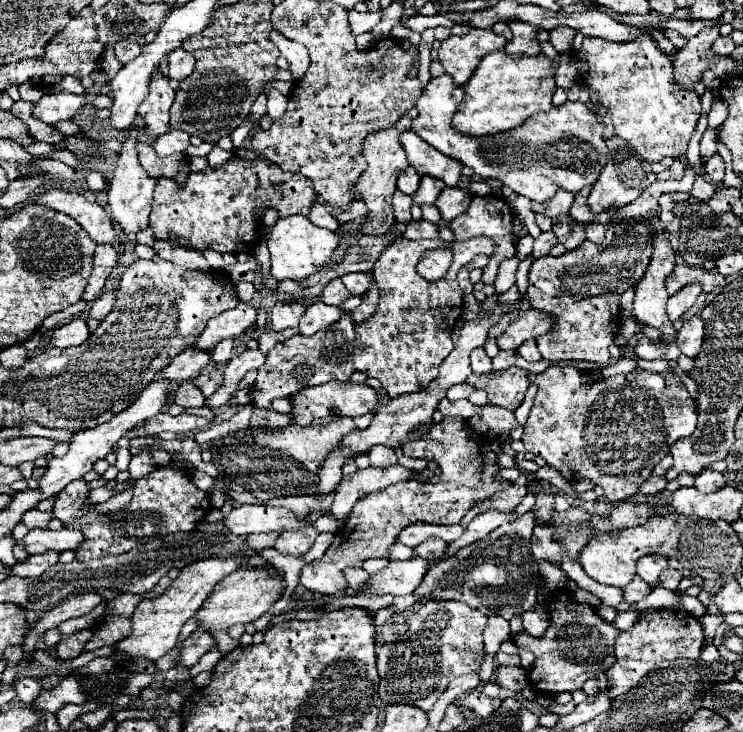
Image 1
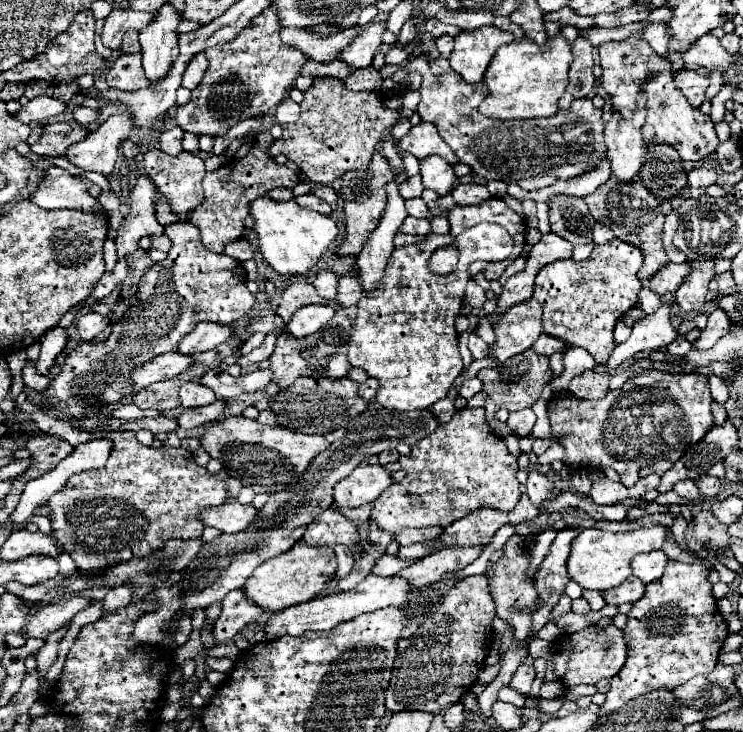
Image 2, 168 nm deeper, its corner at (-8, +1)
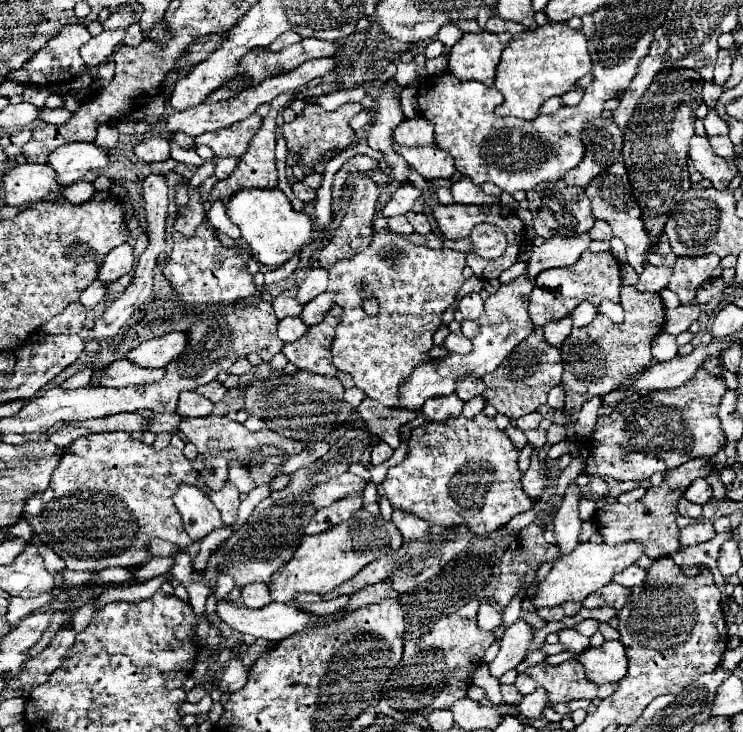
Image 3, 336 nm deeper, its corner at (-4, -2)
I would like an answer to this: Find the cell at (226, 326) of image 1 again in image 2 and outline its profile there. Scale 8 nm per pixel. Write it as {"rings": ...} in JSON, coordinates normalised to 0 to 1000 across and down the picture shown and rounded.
{"rings":[[[269,441],[258,455],[253,455],[242,471],[237,474],[237,482],[258,485],[266,480],[283,480],[299,466],[304,466],[315,449],[310,444],[288,444],[288,441]]]}

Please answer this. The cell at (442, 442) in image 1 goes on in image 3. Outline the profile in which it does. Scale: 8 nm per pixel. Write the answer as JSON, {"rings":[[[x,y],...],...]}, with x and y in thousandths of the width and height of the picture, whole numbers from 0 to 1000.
{"rings":[[[643,566],[638,571],[616,568],[616,571],[603,571],[598,577],[565,579],[555,585],[549,609],[552,615],[546,626],[536,637],[528,637],[514,658],[517,675],[530,697],[552,699],[560,708],[592,719],[630,716],[633,727],[649,732],[676,721],[692,702],[708,699],[719,689],[719,683],[713,683],[700,664],[703,653],[697,645],[700,617],[689,609],[686,598],[668,585],[665,574],[659,574],[654,566]]]}

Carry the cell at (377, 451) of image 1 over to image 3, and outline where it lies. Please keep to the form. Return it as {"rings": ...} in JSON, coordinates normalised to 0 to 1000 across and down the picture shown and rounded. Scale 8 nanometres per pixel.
{"rings":[[[514,604],[514,607],[509,607],[509,609],[501,612],[501,634],[503,634],[503,637],[517,634],[528,620],[530,620],[530,615],[528,615],[520,604]]]}

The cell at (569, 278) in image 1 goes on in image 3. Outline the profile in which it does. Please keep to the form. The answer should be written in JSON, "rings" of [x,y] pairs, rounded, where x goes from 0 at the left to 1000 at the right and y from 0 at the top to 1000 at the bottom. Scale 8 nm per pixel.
{"rings":[[[789,342],[775,361],[762,363],[762,366],[740,366],[721,377],[719,396],[713,402],[711,426],[719,445],[732,445],[732,443],[756,437],[783,413],[797,413],[802,421],[808,418],[810,410],[834,415],[834,393],[837,393],[834,361],[824,350],[824,344],[799,347]]]}

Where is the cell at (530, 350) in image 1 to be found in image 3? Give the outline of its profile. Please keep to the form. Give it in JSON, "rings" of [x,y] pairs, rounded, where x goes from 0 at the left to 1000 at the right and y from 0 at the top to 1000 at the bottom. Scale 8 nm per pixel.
{"rings":[[[767,432],[759,434],[759,437],[754,437],[754,440],[735,443],[735,445],[732,445],[732,464],[735,464],[738,470],[743,470],[743,473],[754,473],[754,470],[762,464],[762,459],[767,456],[767,451],[770,451],[770,437],[767,437]]]}

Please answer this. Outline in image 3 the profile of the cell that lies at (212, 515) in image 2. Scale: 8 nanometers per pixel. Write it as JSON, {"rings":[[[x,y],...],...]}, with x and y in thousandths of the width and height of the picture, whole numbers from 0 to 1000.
{"rings":[[[245,661],[234,675],[234,689],[245,705],[253,732],[261,740],[301,719],[296,697],[261,664]]]}

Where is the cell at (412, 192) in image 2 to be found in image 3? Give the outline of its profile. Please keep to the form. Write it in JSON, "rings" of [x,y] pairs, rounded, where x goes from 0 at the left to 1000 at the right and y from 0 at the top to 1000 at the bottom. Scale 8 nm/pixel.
{"rings":[[[546,251],[546,254],[541,254],[541,257],[536,257],[530,265],[528,265],[528,270],[522,273],[522,279],[514,284],[514,292],[517,295],[536,295],[536,292],[546,292],[552,284],[555,284],[555,279],[557,279],[557,273],[563,270],[568,265],[568,260],[563,260],[560,254],[555,254],[555,251]]]}

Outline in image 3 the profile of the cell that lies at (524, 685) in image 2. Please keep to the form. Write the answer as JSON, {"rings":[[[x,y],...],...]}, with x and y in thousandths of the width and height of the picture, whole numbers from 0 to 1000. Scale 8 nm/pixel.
{"rings":[[[762,902],[751,910],[732,904],[697,921],[694,940],[703,948],[719,945],[724,937],[735,940],[740,959],[764,959],[773,954],[802,954],[802,934],[789,929],[786,913],[778,902]]]}

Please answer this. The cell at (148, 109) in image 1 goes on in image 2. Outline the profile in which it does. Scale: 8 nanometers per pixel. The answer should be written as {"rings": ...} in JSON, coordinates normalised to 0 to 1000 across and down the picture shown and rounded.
{"rings":[[[223,1],[210,18],[207,26],[188,42],[188,61],[191,61],[191,86],[194,97],[205,111],[213,111],[226,100],[231,83],[240,72],[240,45],[237,37],[242,31],[242,18],[237,10]]]}

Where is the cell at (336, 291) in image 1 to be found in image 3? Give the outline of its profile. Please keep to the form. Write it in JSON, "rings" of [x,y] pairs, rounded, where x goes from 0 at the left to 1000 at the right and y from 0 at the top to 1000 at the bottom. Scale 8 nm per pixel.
{"rings":[[[423,366],[415,372],[409,388],[401,396],[401,410],[406,415],[423,410],[428,402],[439,399],[439,388],[441,388],[441,369],[439,366]]]}

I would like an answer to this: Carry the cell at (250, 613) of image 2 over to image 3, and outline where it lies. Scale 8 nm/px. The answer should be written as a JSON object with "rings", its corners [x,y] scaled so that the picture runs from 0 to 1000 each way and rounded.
{"rings":[[[334,798],[326,803],[323,825],[328,825],[331,831],[355,831],[363,822],[366,820],[363,820],[358,798]]]}

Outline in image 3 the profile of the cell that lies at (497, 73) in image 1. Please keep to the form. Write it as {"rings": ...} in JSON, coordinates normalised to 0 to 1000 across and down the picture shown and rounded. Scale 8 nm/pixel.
{"rings":[[[748,30],[727,36],[721,44],[708,41],[689,52],[678,66],[668,93],[665,117],[678,128],[678,139],[665,150],[668,158],[719,164],[727,156],[727,145],[740,131],[762,128],[786,101],[797,96],[789,60],[791,57],[781,41],[767,41],[762,33]]]}

